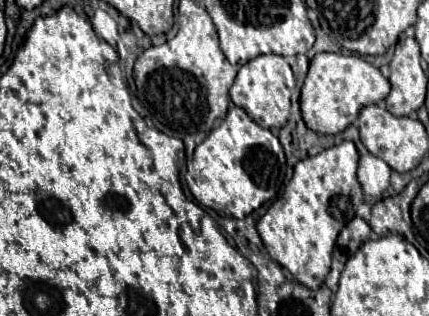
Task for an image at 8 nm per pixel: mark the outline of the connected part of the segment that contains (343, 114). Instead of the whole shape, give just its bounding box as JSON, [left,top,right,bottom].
[301,53,389,135]

